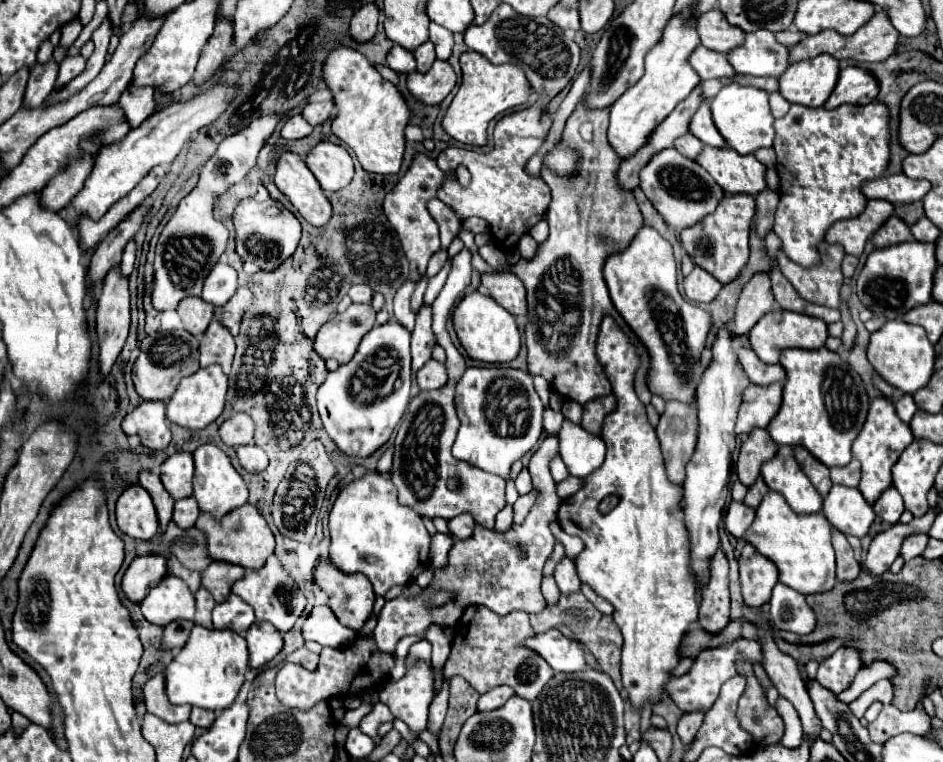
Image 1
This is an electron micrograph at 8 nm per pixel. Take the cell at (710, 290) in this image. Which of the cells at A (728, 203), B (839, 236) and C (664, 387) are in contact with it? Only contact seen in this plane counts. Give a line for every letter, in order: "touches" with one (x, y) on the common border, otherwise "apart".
A: touches (710, 274)
B: apart
C: touches (690, 301)

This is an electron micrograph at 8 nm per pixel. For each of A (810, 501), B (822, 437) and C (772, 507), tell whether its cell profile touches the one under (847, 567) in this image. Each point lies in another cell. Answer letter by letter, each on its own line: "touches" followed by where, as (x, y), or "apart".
A: apart
B: apart
C: touches (834, 554)

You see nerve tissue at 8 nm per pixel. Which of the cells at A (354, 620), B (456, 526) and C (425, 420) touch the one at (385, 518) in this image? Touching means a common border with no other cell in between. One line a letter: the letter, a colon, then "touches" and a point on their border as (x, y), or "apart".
A: touches (354, 573)
B: apart
C: touches (398, 499)

